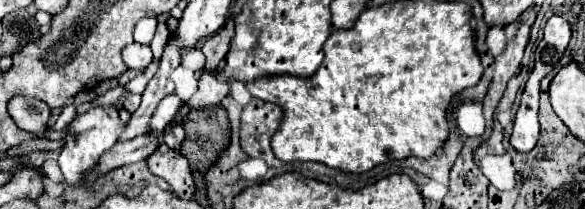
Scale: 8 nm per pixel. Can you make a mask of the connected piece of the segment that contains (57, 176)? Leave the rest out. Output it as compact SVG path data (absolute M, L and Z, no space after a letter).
M46 160L46 162L44 162L44 172L46 172L46 176L48 176L52 182L64 184L64 176L62 176L62 172L60 172L60 168L58 168L58 162Z

